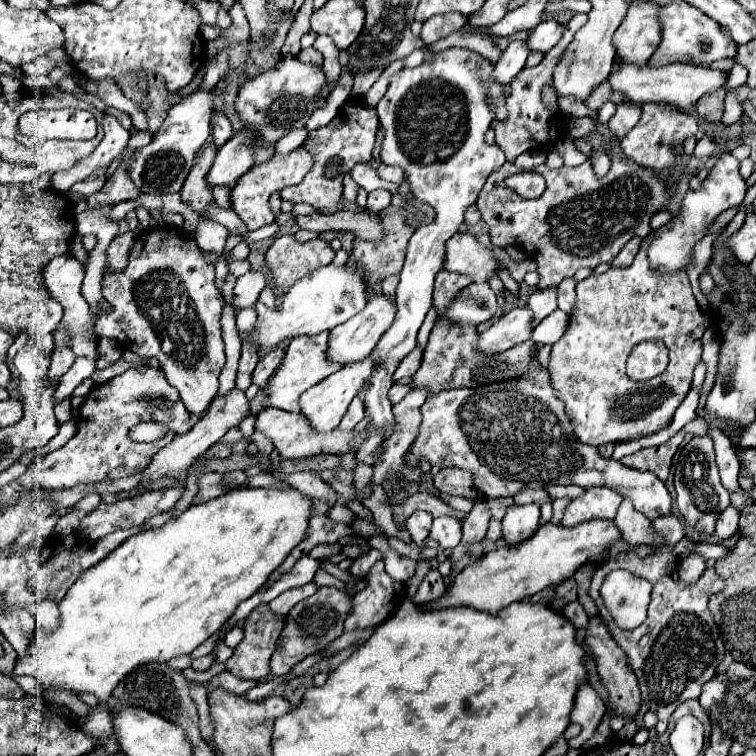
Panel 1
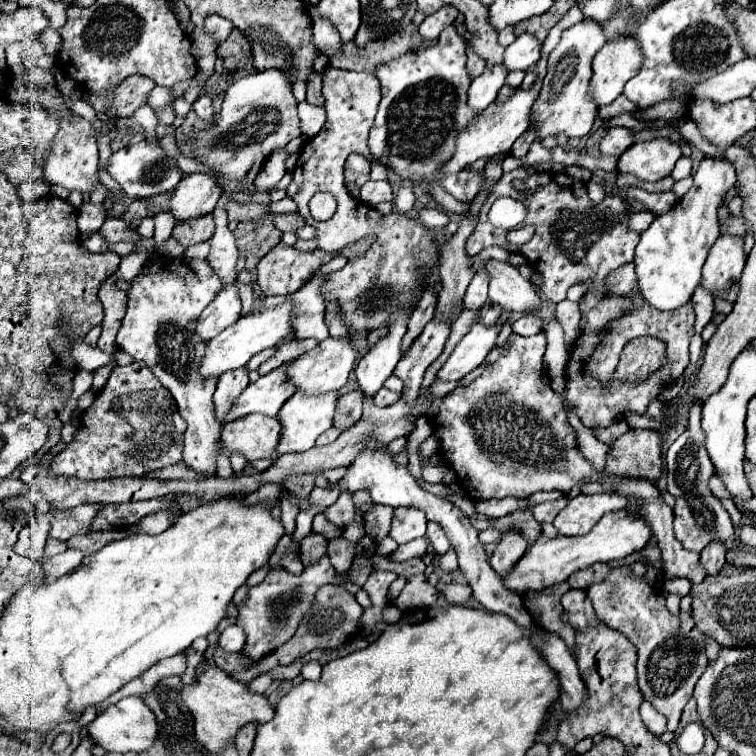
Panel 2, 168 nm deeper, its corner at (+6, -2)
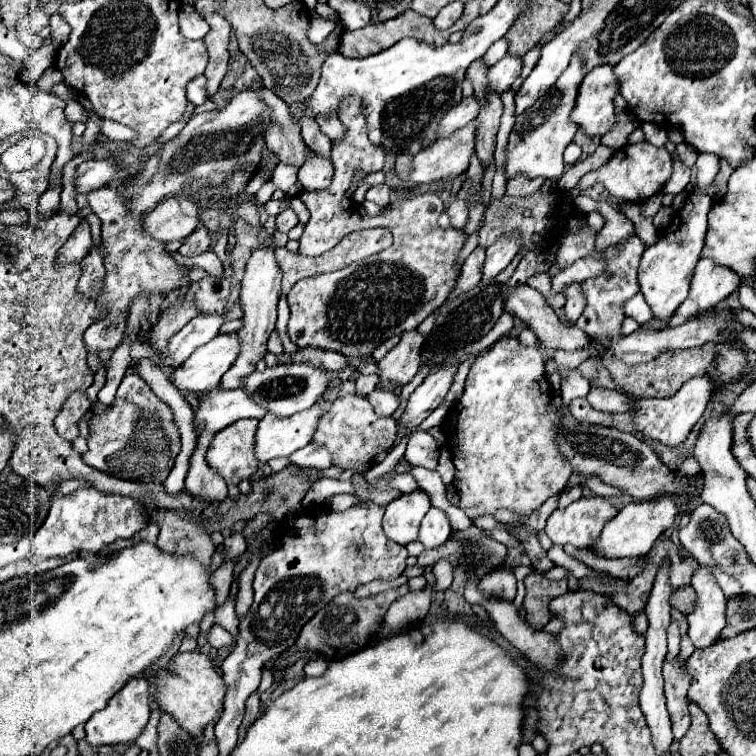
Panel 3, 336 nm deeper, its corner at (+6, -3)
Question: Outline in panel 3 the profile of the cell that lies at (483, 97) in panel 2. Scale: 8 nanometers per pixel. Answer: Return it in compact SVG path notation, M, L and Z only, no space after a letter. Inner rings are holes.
M473 95L473 97L465 97L457 107L449 109L445 113L445 119L441 119L441 127L439 127L439 137L451 135L453 131L465 127L469 121L473 121L477 117L477 113L481 111L481 101Z

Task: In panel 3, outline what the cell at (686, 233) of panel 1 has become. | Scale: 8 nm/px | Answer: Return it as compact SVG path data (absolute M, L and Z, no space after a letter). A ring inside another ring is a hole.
M699 153L697 157L697 191L687 195L685 205L679 209L677 215L673 215L671 225L659 233L657 241L649 245L641 257L639 263L639 287L649 303L653 315L661 321L671 317L677 307L687 299L689 283L695 271L695 265L701 259L701 251L705 247L705 235L707 235L707 213L711 209L711 197L703 191L709 187L719 173L719 157L713 153Z

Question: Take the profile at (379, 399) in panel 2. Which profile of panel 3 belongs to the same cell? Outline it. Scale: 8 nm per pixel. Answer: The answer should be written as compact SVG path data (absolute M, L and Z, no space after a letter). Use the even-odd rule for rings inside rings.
M375 389L373 393L367 395L367 399L373 405L375 413L381 417L393 415L395 409L399 407L399 397L395 397L391 391L385 391L385 389Z

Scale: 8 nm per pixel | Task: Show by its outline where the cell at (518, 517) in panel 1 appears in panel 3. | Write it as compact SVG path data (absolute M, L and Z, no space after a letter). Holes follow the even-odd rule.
M501 565L497 567L495 571L487 573L483 579L481 579L481 589L487 591L489 595L497 595L501 599L515 599L515 593L517 593L517 579L515 579L515 573L513 573L513 567L511 565Z

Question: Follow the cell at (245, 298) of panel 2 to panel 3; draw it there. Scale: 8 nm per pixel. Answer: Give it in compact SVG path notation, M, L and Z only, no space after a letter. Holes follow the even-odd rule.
M217 233L215 235L215 239L213 239L213 251L217 253L217 257L221 260L223 267L226 267L227 263L227 253L226 253L226 247L227 247L227 235L225 233Z

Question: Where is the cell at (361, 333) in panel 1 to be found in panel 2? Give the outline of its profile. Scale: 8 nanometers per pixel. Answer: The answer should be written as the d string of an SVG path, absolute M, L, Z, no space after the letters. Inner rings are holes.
M349 336L347 340L335 340L335 338L323 340L315 350L301 354L285 368L285 372L289 374L289 382L297 386L297 392L303 392L307 396L321 396L321 394L343 388L355 366L359 346L361 346L361 340L355 336Z

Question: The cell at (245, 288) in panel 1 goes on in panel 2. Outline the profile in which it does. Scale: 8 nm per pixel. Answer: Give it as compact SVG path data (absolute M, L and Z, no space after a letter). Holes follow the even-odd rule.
M223 288L217 298L201 312L197 320L197 336L203 340L215 338L219 332L229 328L241 316L241 300L237 296L237 288Z

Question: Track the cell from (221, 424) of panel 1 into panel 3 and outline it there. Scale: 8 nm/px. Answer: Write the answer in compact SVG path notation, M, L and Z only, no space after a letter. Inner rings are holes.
M271 247L257 249L245 267L243 289L241 289L241 307L243 307L243 319L245 319L245 325L237 333L241 335L241 343L243 343L241 355L237 357L233 367L223 375L219 387L239 389L243 381L247 379L247 375L255 371L255 363L267 353L267 339L269 339L269 333L275 329L275 321L277 321L277 301L279 301L277 291L279 289L281 289L281 269L275 261L273 249Z

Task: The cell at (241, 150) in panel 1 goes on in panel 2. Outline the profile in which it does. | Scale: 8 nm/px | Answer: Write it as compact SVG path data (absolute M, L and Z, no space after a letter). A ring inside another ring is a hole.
M191 174L177 184L169 202L169 214L175 222L187 222L205 214L211 214L221 190L217 180L209 174Z

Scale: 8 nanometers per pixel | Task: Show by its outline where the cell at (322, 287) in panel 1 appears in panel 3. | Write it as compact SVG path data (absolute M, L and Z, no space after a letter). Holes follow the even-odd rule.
M221 333L193 351L193 355L171 373L171 381L181 391L205 393L219 385L223 373L241 353L237 333Z

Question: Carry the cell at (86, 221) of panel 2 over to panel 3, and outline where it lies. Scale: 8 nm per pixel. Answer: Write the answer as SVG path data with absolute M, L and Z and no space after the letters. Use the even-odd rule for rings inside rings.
M83 219L81 225L73 231L73 235L67 239L65 247L61 247L61 255L57 255L59 263L71 263L71 261L79 261L87 255L87 251L93 247L93 237L91 237L91 229L89 223Z

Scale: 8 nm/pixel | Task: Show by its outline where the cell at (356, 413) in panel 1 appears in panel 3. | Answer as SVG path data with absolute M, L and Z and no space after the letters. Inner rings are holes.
M309 443L301 451L295 451L291 457L291 463L297 463L301 467L315 467L315 469L327 469L331 467L331 453L325 445Z

